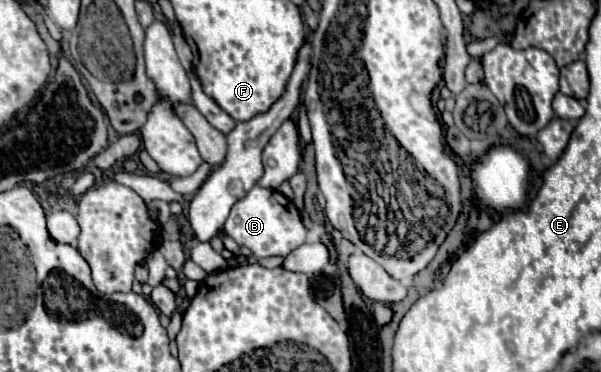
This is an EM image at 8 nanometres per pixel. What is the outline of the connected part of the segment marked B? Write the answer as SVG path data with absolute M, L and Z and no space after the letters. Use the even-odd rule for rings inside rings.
M254 185L242 201L236 201L230 217L224 223L224 231L242 247L248 247L256 259L272 257L272 255L282 255L286 257L290 251L294 251L298 245L306 241L306 227L300 219L300 213L296 205L286 199L280 191L276 189L264 189Z

